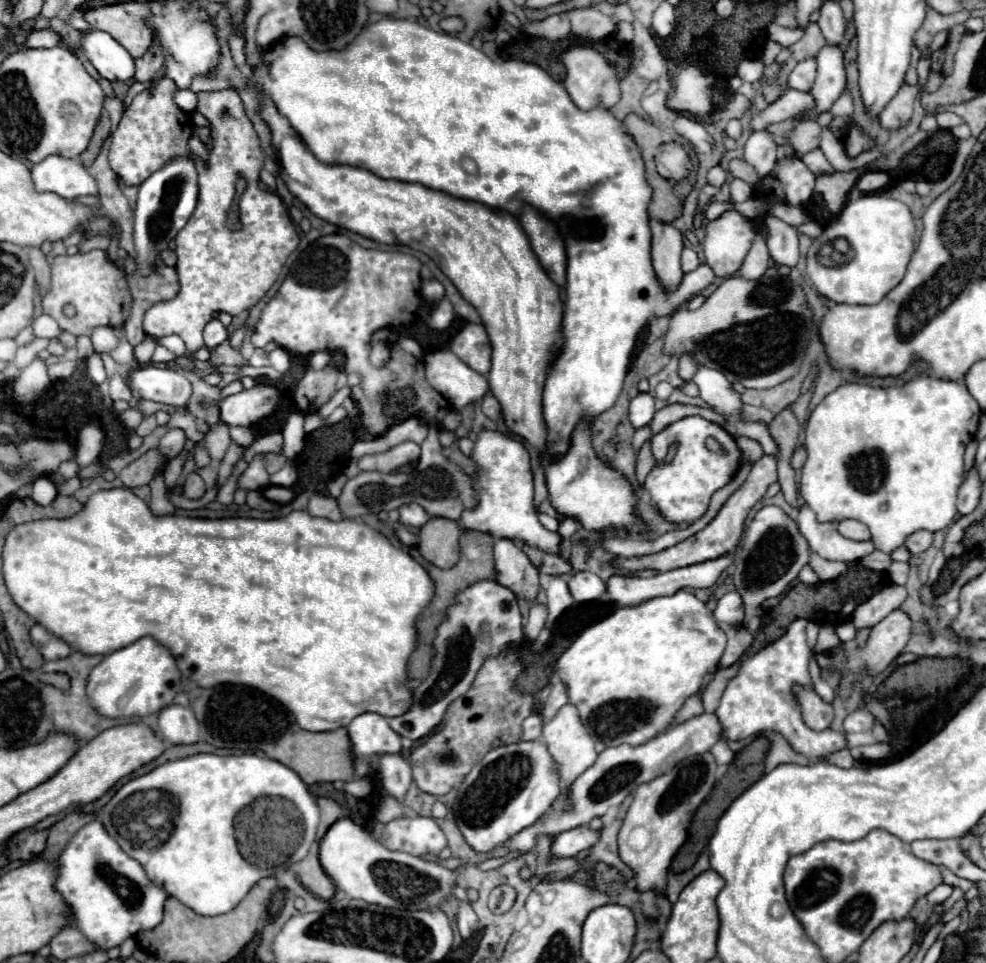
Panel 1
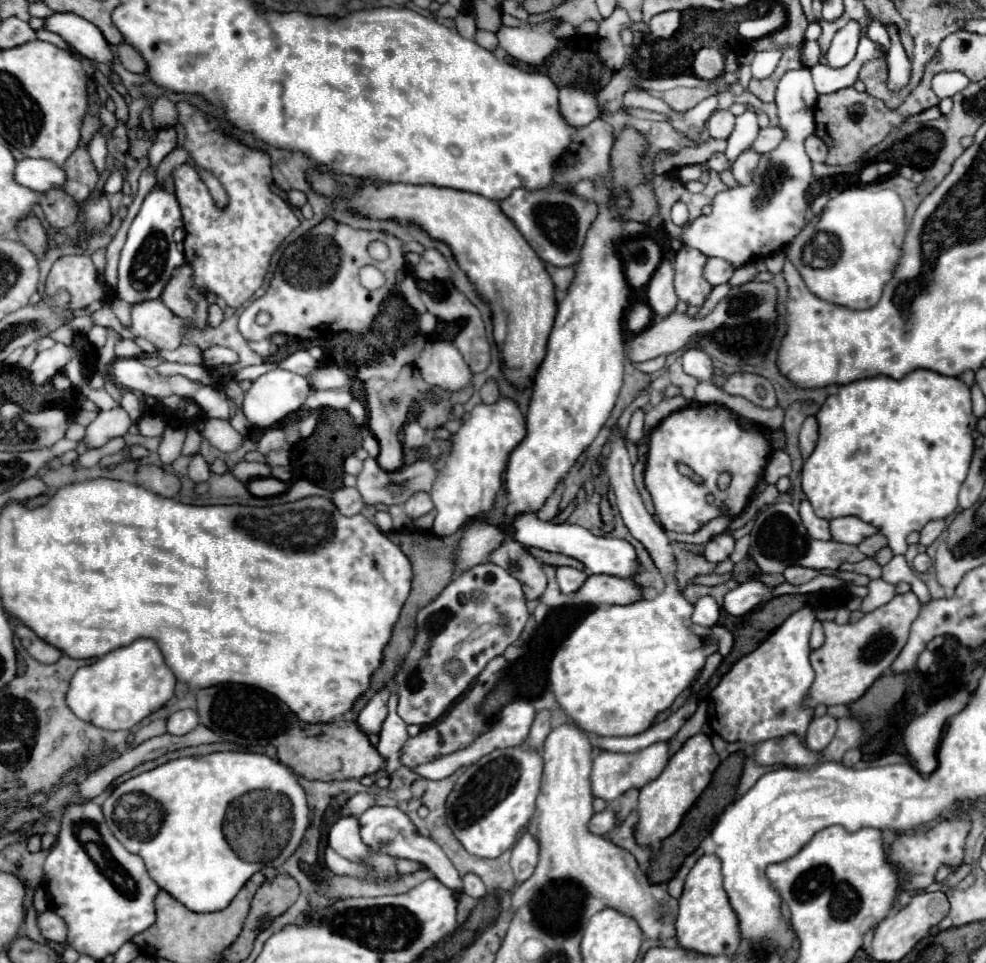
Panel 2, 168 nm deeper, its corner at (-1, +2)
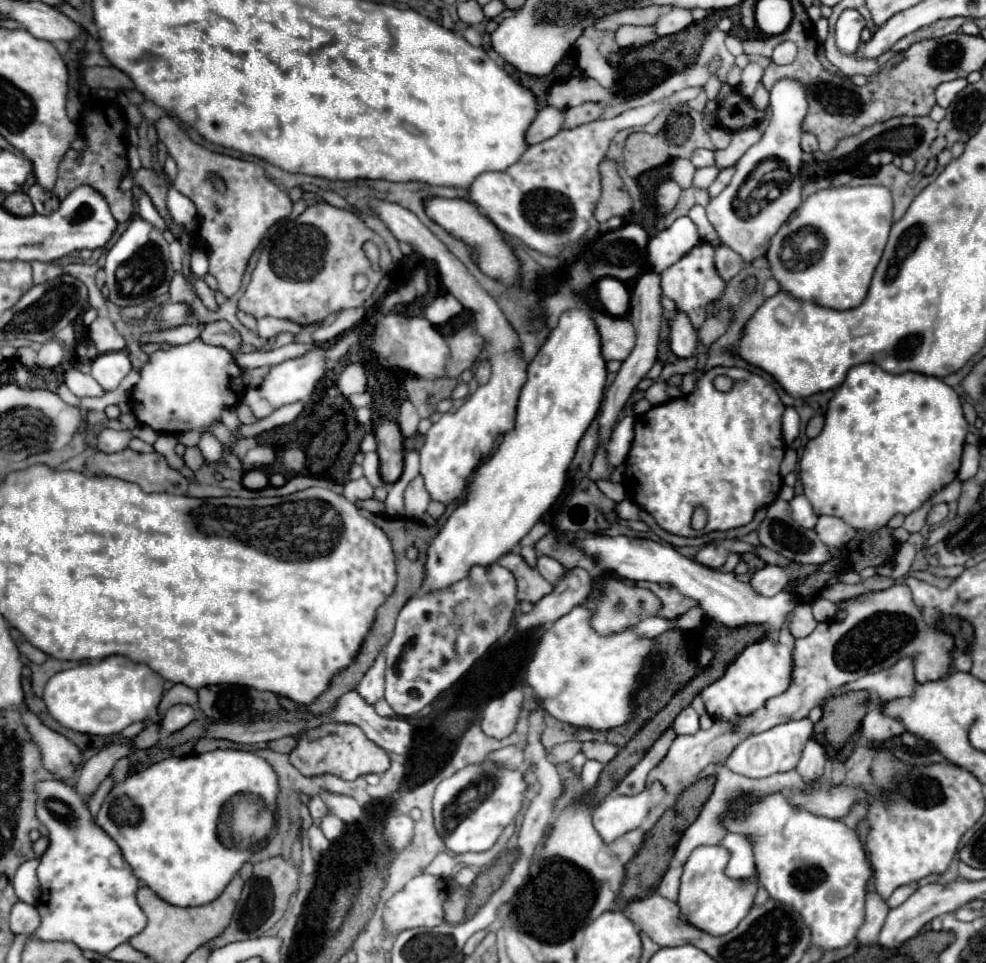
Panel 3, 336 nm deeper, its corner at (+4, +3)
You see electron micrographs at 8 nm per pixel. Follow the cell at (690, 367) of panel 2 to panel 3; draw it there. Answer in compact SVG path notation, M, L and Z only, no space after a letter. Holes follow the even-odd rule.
M676 313L676 319L670 323L670 349L678 359L690 359L696 355L698 347L698 333L690 325L684 313Z

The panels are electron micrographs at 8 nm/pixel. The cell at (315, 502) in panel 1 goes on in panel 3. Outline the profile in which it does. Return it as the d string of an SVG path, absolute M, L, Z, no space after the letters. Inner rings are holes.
M364 477L362 479L356 479L356 481L348 481L346 485L344 485L344 493L342 493L348 501L352 501L352 503L356 503L358 499L372 499L372 495L374 495L374 489L368 485L368 481L364 481Z

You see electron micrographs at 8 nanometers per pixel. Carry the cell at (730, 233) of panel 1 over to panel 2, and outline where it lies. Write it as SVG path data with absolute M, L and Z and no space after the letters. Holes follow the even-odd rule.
M809 68L791 70L779 80L775 104L779 128L785 132L785 138L775 150L761 154L751 184L719 192L711 202L713 210L709 216L699 216L683 226L683 232L679 236L683 246L701 250L707 256L719 256L739 268L783 250L801 232L801 228L805 226L807 210L805 192L813 180L811 160L805 152L803 142L805 138L815 134L815 102L817 92L813 88Z

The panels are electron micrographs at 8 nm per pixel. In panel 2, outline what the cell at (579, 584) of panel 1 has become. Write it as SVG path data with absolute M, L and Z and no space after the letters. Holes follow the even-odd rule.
M559 566L555 568L555 574L557 574L557 584L561 588L563 594L573 594L579 590L579 586L585 582L587 574L581 572L581 570L575 570L575 568L569 568L569 566Z

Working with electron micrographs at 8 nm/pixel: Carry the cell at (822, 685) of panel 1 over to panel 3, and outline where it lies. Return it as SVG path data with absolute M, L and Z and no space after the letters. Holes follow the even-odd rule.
M800 719L800 721L788 721L784 725L776 725L758 735L750 735L732 751L726 765L734 773L740 773L744 777L768 777L778 771L790 771L798 765L802 749L804 749L804 741L808 741L813 729L814 723L810 719Z

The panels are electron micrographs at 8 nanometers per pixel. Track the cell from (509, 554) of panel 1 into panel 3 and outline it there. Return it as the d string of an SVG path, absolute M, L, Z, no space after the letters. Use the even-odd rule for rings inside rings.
M510 551L510 553L502 555L498 559L498 563L502 567L506 567L508 571L512 571L512 575L516 577L516 581L518 581L518 601L536 603L554 589L554 585L548 583L536 569L532 569L520 553Z

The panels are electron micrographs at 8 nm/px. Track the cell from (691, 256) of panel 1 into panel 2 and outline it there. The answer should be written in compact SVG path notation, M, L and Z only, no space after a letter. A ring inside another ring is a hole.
M681 248L677 252L677 258L675 258L675 292L679 296L681 302L685 302L687 306L703 306L703 302L707 300L707 296L711 294L713 286L705 280L703 276L703 268L705 268L705 262L707 262L707 256L701 254L699 250L693 250L693 248Z

